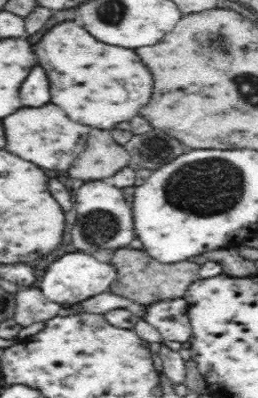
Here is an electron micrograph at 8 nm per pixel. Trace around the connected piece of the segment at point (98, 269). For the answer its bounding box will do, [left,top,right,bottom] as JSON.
[39,252,115,304]

